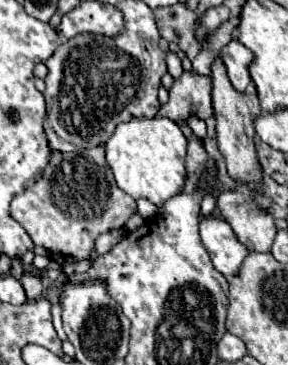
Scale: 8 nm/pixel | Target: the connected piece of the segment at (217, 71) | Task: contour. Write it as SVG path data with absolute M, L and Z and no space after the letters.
M215 55L215 61L211 63L211 79L213 79L213 109L215 109L215 119L217 119L217 143L219 151L225 157L229 175L243 179L249 189L261 181L261 171L257 165L257 155L255 155L255 145L253 145L253 119L261 113L259 101L253 95L239 93L233 89L229 83L229 77L225 75L225 65L221 63L221 55Z

